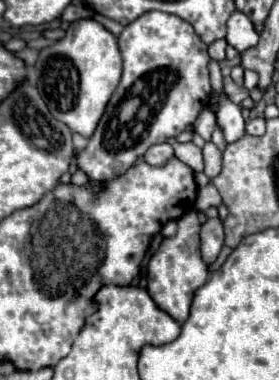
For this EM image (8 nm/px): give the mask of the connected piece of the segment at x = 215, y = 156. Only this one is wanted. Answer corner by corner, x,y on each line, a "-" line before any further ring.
205,142
203,158
205,158
205,174
209,178
215,178
221,172
221,152
219,152
219,148
213,142

